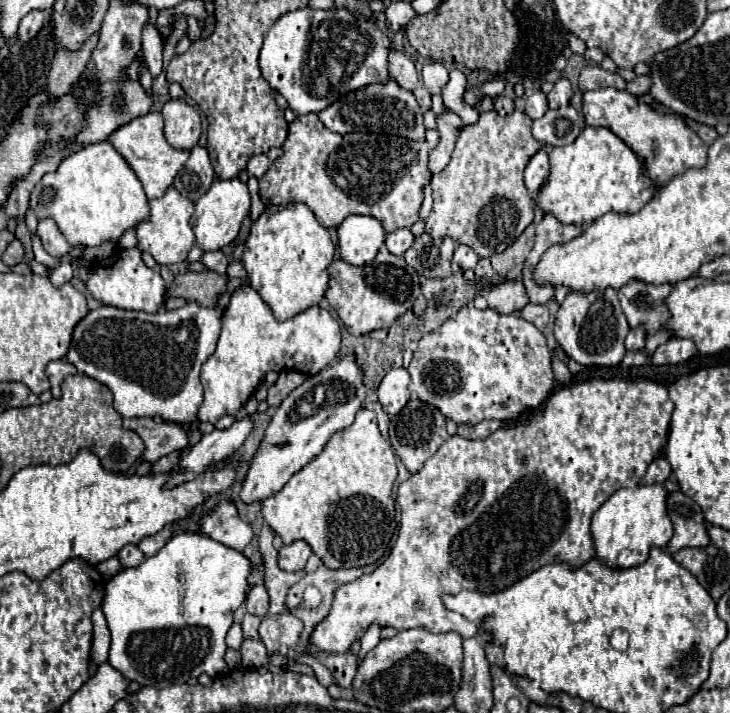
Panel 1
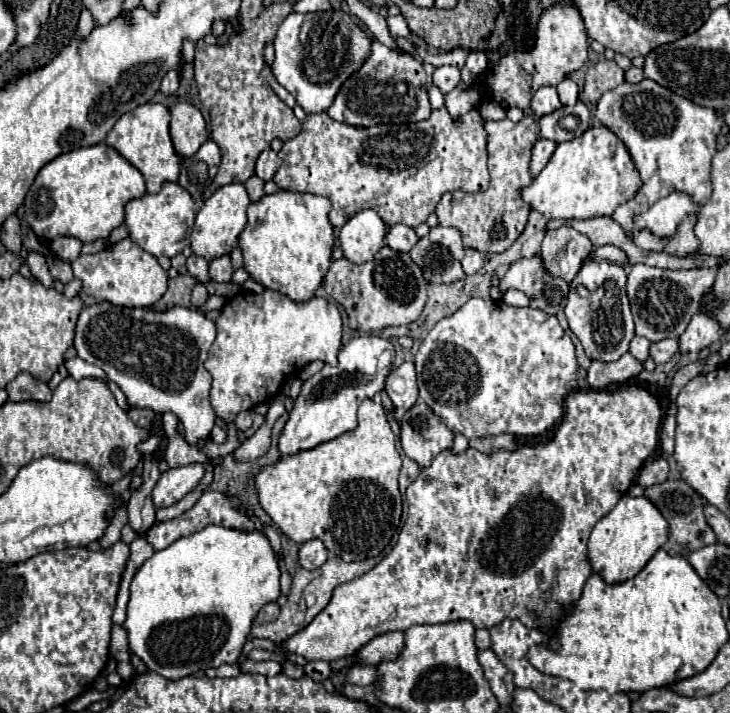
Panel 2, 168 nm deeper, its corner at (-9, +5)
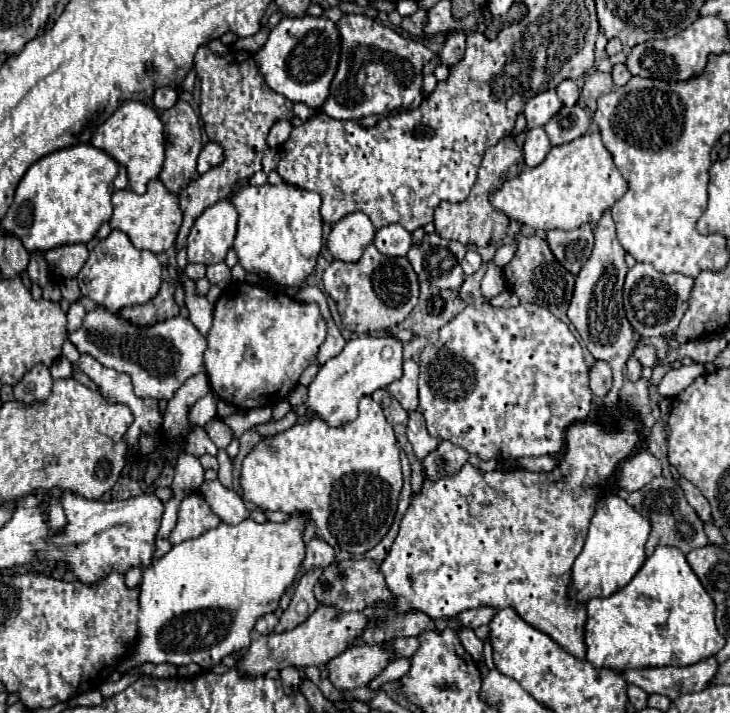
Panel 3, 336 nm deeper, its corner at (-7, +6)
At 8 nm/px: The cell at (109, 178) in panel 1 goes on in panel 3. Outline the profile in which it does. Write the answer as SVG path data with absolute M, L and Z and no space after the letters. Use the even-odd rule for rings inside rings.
M92 144L56 150L28 168L16 188L14 204L8 208L2 228L18 236L28 252L74 242L90 242L98 228L112 218L112 194L128 188L128 172L112 156Z

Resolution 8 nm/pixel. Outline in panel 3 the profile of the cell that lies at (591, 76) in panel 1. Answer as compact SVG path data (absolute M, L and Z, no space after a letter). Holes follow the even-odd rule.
M592 72L586 76L586 82L584 82L584 88L582 88L582 98L586 102L586 106L594 112L596 110L596 98L600 94L608 94L610 90L614 88L614 82L612 82L612 74L608 72Z

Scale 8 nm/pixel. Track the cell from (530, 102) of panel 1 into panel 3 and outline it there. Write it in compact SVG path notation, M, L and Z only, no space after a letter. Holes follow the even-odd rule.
M546 90L526 102L524 116L526 116L526 122L530 128L544 126L560 108L562 108L562 102L556 96L556 90Z

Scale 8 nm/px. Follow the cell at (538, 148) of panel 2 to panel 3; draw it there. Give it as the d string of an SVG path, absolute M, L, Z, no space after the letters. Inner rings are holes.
M530 128L528 136L526 136L526 142L522 146L526 166L534 168L534 166L542 164L546 154L550 152L550 148L552 148L552 144L550 144L544 128Z

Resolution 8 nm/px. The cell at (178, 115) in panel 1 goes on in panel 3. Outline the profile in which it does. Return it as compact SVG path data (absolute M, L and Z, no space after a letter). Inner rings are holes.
M178 100L172 108L164 110L160 114L162 122L164 122L164 134L166 134L166 160L164 160L164 168L160 172L160 180L162 184L178 194L184 186L188 186L190 180L196 178L196 158L202 150L202 132L200 132L200 118L196 116L196 112L192 110L192 106L188 102Z

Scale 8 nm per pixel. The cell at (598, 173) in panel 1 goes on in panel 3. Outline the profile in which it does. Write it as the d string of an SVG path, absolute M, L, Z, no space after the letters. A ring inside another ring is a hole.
M588 132L568 144L554 146L540 166L532 170L526 168L520 176L506 180L500 190L490 196L490 202L508 218L536 232L548 232L552 228L572 230L582 224L596 224L626 190L628 184L604 146L600 132Z

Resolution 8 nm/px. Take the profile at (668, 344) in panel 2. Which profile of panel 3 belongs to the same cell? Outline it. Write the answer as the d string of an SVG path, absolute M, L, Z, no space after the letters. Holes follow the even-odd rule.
M640 342L638 346L636 346L636 350L634 350L634 356L640 360L640 364L642 366L656 366L656 362L658 362L658 356L656 356L656 348L652 346L652 344L644 344L644 342Z

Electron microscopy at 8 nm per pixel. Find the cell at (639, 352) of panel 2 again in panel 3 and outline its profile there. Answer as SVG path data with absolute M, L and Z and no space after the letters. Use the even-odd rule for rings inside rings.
M630 356L628 362L626 362L626 378L628 380L638 380L640 378L640 372L642 372L642 364L638 362L638 358Z

